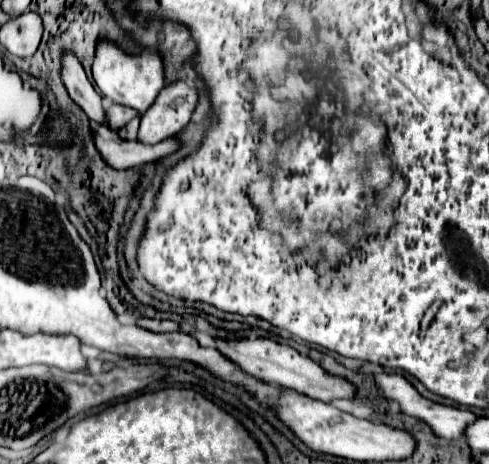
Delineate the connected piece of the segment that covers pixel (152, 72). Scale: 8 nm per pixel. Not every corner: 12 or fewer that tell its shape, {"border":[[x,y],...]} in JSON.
{"border":[[100,40],[92,74],[104,98],[138,112],[120,138],[164,88],[160,56],[128,56]]}

